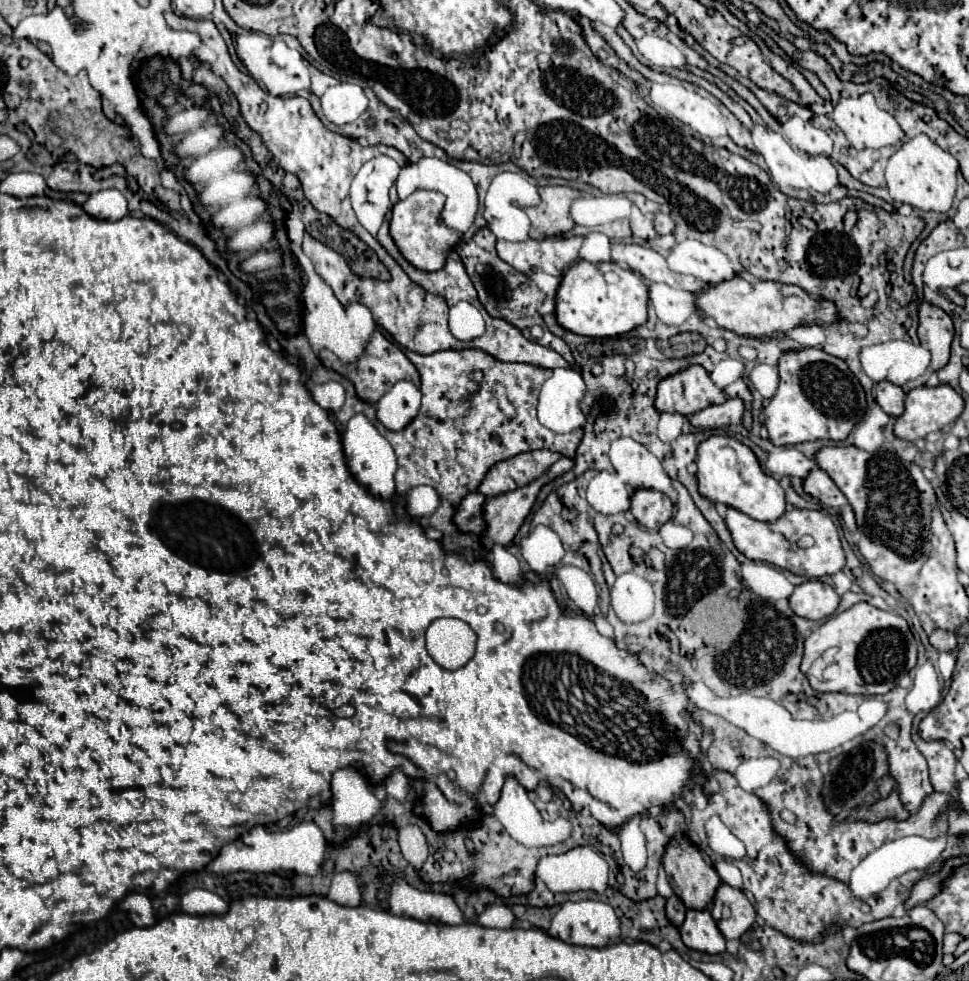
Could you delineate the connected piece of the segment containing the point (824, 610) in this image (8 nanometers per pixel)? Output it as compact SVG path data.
M806 580L794 588L790 596L790 608L808 620L822 620L832 616L838 608L840 596L834 592L832 586L820 580Z

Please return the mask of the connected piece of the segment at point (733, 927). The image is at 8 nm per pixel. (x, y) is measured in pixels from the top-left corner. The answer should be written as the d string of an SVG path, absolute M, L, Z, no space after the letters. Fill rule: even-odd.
M722 884L718 888L712 908L710 908L710 914L716 920L720 932L726 940L742 938L742 934L748 932L756 922L756 910L750 904L750 900L746 898L746 894L742 890L728 886L728 884ZM724 906L728 906L732 910L732 916L728 920L720 918L720 912Z

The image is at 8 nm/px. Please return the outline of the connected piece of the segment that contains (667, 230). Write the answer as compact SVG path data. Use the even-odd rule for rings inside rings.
M658 212L656 218L654 218L654 228L656 228L658 234L672 234L672 230L674 230L674 222L672 222L672 218L670 218L668 214Z

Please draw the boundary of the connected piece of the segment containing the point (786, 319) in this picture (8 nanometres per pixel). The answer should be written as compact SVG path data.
M736 276L732 280L726 280L702 290L698 294L698 310L704 316L714 318L718 326L748 338L768 338L774 332L786 334L804 324L828 326L842 320L832 300L814 298L806 294L800 286L792 286L792 284L764 282L764 280L750 284L742 276Z

